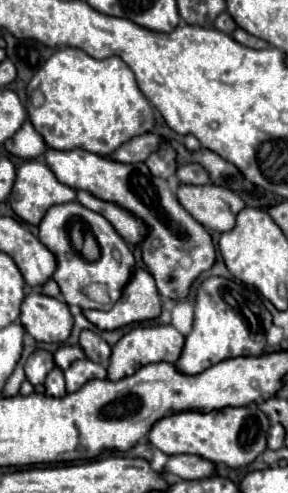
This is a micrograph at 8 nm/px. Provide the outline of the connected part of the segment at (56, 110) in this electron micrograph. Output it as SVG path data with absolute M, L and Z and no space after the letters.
M60 48L32 76L26 94L30 120L44 136L48 148L54 150L84 148L108 156L130 138L156 126L150 102L136 86L132 70L118 56L96 60L80 48Z

